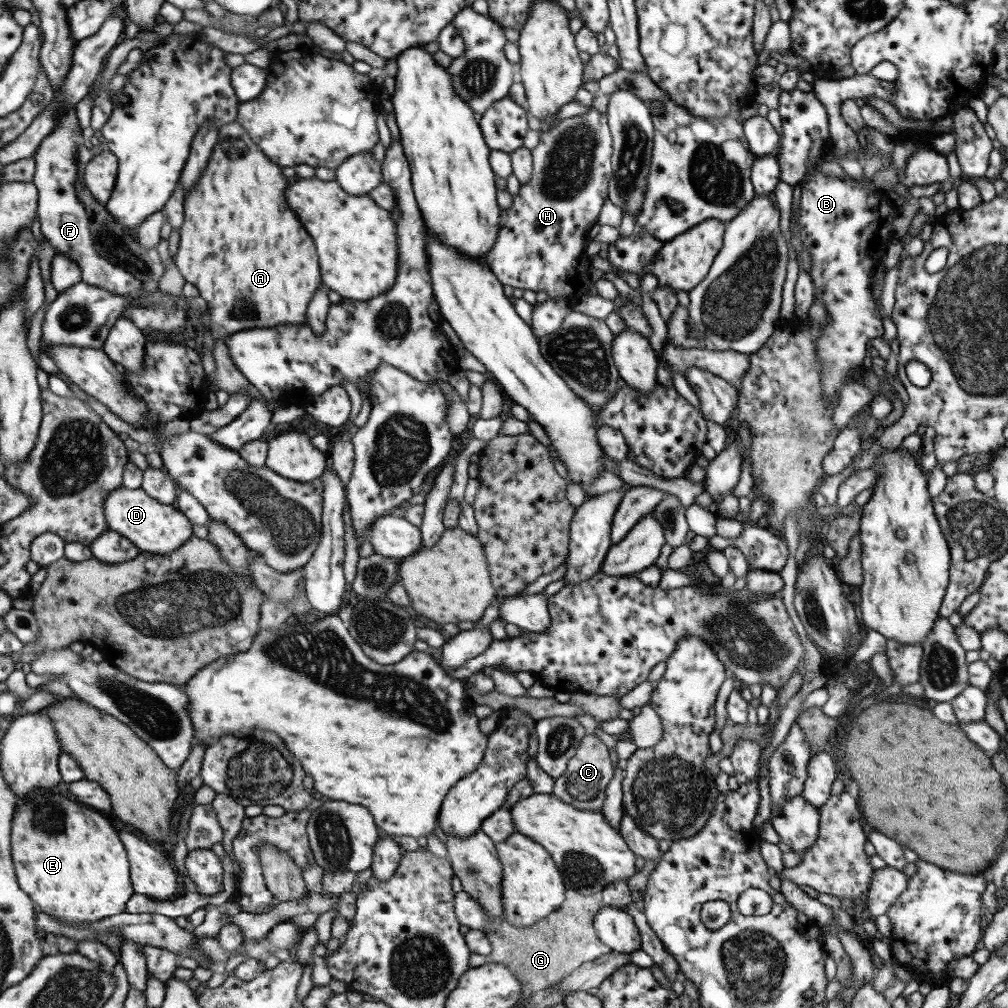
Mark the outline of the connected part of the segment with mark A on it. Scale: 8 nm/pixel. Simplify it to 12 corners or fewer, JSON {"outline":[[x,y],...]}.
{"outline":[[240,123],[185,194],[174,263],[214,341],[306,323],[323,285]]}

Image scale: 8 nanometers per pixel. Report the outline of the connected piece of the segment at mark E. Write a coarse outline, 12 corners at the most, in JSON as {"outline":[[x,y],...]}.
{"outline":[[61,789],[15,806],[20,888],[74,926],[135,893],[119,832]]}

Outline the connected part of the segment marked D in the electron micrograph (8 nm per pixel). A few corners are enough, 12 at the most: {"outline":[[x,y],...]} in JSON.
{"outline":[[142,487],[113,490],[110,530],[149,554],[171,554],[193,535],[174,505]]}

